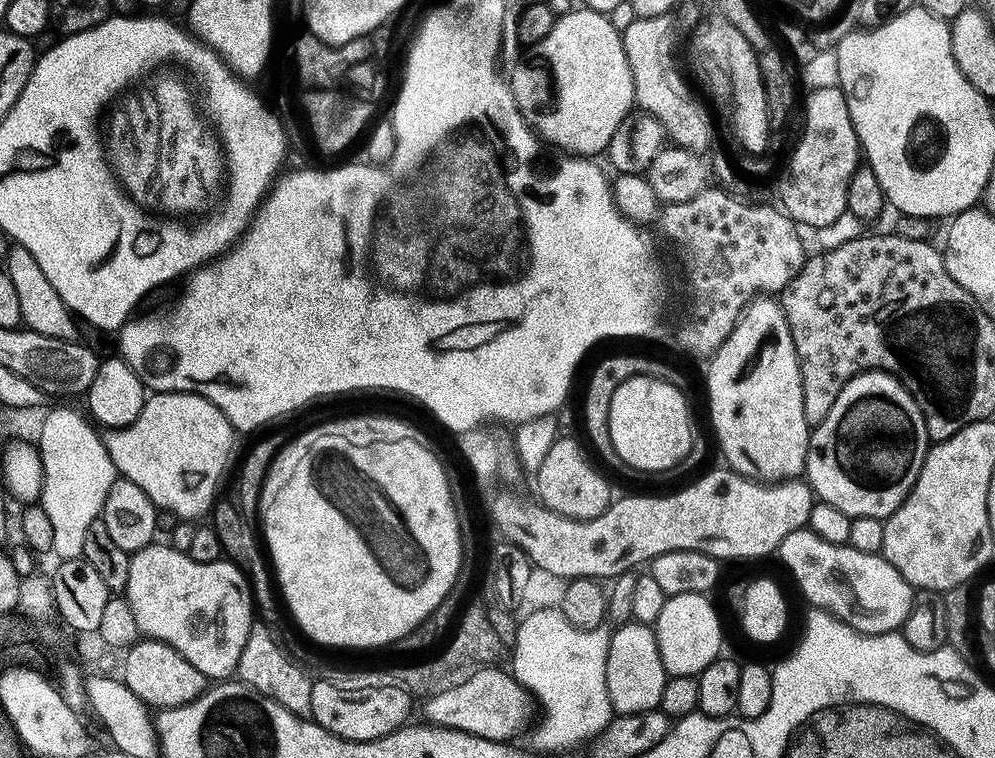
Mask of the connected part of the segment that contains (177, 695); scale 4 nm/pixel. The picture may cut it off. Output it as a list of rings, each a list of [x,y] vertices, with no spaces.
[[[140,638],[123,653],[122,657],[124,657],[122,681],[141,699],[142,703],[152,710],[180,707],[183,704],[192,703],[203,694],[210,684],[208,677],[202,674],[202,670],[194,670],[194,666],[190,666],[190,662],[186,662],[186,658],[182,658],[182,654],[178,654],[178,650],[166,646],[166,642]]]

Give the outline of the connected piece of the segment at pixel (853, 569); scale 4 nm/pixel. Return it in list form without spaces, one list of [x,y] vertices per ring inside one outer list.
[[[810,527],[786,534],[778,549],[778,557],[796,579],[800,592],[808,604],[832,608],[844,624],[858,630],[863,636],[877,636],[900,632],[911,613],[914,589],[894,570],[883,555],[860,553],[845,544],[831,544],[812,532]]]

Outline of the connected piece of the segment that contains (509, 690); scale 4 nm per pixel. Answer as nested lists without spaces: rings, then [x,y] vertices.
[[[500,666],[477,667],[469,671],[472,673],[465,680],[460,680],[457,684],[442,689],[441,692],[433,691],[424,704],[423,719],[440,728],[462,730],[466,734],[474,734],[487,740],[512,742],[517,739],[515,736],[519,732],[527,733],[533,727],[532,715],[537,708],[534,697],[527,688],[523,688],[516,681],[511,671],[503,672],[496,667]]]

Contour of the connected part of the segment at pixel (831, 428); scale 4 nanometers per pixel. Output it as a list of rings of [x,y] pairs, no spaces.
[[[860,372],[842,386],[838,398],[834,398],[834,406],[830,406],[830,414],[811,429],[804,472],[807,483],[821,501],[837,507],[851,518],[861,516],[885,521],[908,497],[908,491],[928,457],[929,447],[922,410],[918,410],[918,402],[914,402],[899,378],[888,372]]]

